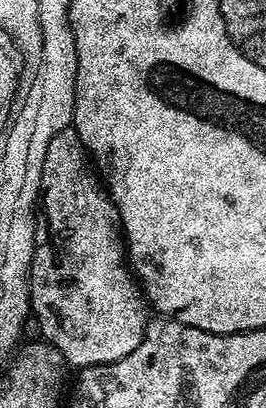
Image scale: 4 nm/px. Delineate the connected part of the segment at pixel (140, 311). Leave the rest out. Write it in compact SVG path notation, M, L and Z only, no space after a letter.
M68 128L52 135L52 143L48 143L48 151L44 155L44 167L42 168L42 188L40 190L40 204L36 209L36 228L34 230L34 258L30 268L30 308L33 316L38 317L38 325L42 328L41 336L64 355L67 366L85 367L88 365L107 365L113 361L124 359L124 355L132 355L136 347L144 339L146 322L148 320L148 302L135 278L132 276L131 266L128 264L128 254L124 244L122 222L118 219L118 208L110 199L110 194L104 188L103 182L96 176L92 168L91 158L82 145L80 135L74 128Z

